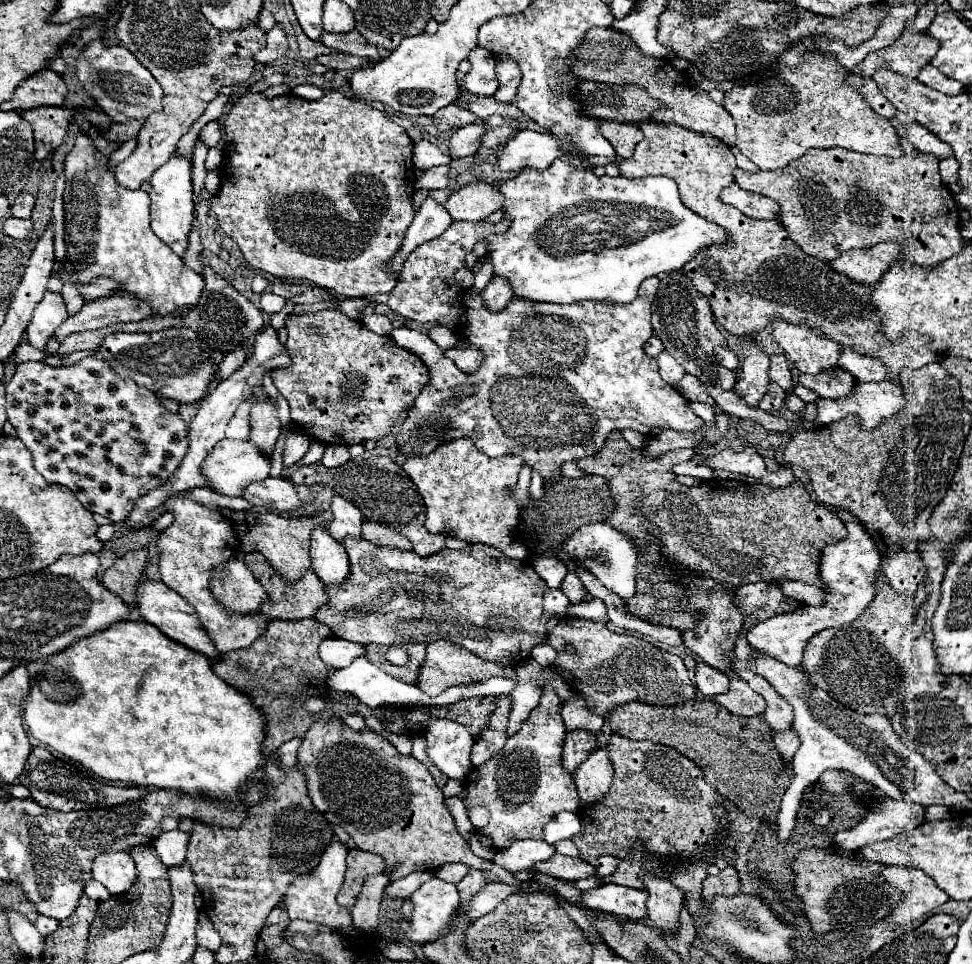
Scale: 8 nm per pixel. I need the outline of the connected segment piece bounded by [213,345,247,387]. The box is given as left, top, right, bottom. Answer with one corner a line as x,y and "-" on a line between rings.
237,345
237,347
235,347
235,349
221,361
219,371
217,371
217,375
215,375
215,383
213,383
213,387
215,387
219,381
223,381
225,377
229,377
235,369
239,369
239,367
243,365
245,357
247,357
247,353
245,353
243,345

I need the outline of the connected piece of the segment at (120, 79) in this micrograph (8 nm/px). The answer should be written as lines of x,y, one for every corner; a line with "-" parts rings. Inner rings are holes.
91,41
77,59
77,77
89,91
89,95
99,103
99,107
117,123
127,123
129,119
137,119
143,123
149,113
161,109
161,85
123,45
107,47
101,41

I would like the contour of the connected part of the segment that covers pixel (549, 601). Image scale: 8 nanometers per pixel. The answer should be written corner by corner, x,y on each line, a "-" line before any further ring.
549,589
543,597
543,605
545,611
549,611
551,615
565,615
569,607
569,599
565,597
565,593
561,593
561,589

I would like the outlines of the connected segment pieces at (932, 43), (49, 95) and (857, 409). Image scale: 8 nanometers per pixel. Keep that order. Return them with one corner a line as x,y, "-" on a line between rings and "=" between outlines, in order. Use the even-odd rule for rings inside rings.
909,25
891,47
869,53
859,65
853,67
853,73
871,77
879,65
887,63
895,73
919,77
919,71
931,63
933,55
939,51
939,45
941,43
935,37
929,33
919,33
=
43,69
41,73
35,73
33,77
25,79
13,99
9,101
15,109
35,109
35,107
61,107
67,95
67,85
63,83
63,79
51,71
51,69
=
881,381
881,383
867,383
867,385
855,385
853,393
847,395
847,397
841,397
841,399
819,399
817,401
817,421
821,425
829,425
829,423
835,423
851,413
859,415
861,419
861,427
863,429
875,429
879,427
879,423
883,419
887,419
889,415
897,413
901,407
905,405
905,391
901,385
893,383
893,381

